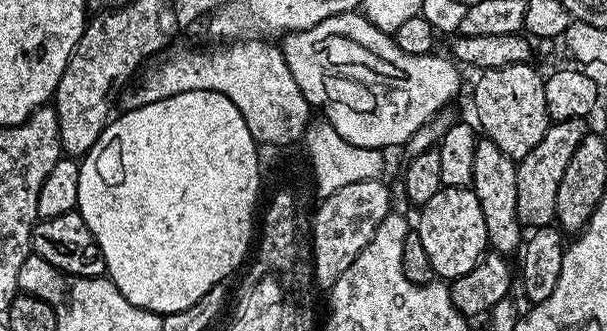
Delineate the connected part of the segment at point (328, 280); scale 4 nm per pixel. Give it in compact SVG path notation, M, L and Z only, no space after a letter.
M365 179L361 183L349 183L322 198L323 202L315 213L315 222L311 225L311 259L309 259L313 266L313 281L318 288L319 285L323 291L330 291L333 288L337 279L341 279L341 275L349 271L349 263L353 263L353 259L361 255L369 239L373 239L373 231L377 231L381 219L385 219L385 215L392 212L391 193L387 190L385 182L383 179Z

